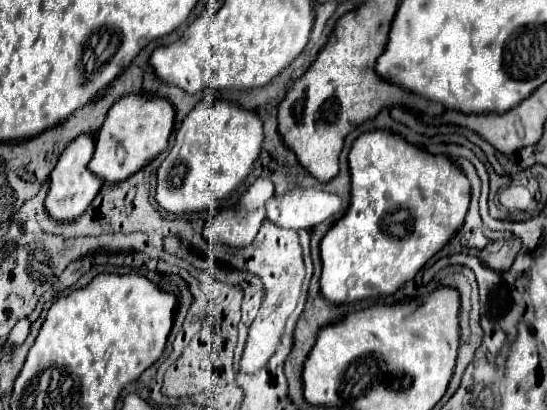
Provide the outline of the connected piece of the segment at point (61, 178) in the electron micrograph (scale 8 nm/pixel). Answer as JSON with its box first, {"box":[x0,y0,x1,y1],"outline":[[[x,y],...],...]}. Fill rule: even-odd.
{"box":[45,134,101,220],"outline":[[[89,134],[77,136],[73,142],[69,142],[69,148],[63,150],[57,166],[53,168],[49,176],[49,194],[45,198],[45,208],[55,220],[79,218],[87,210],[87,206],[93,202],[93,198],[97,196],[101,188],[101,178],[99,176],[95,178],[95,174],[87,166],[91,162],[93,152],[95,152],[95,140]]]}

